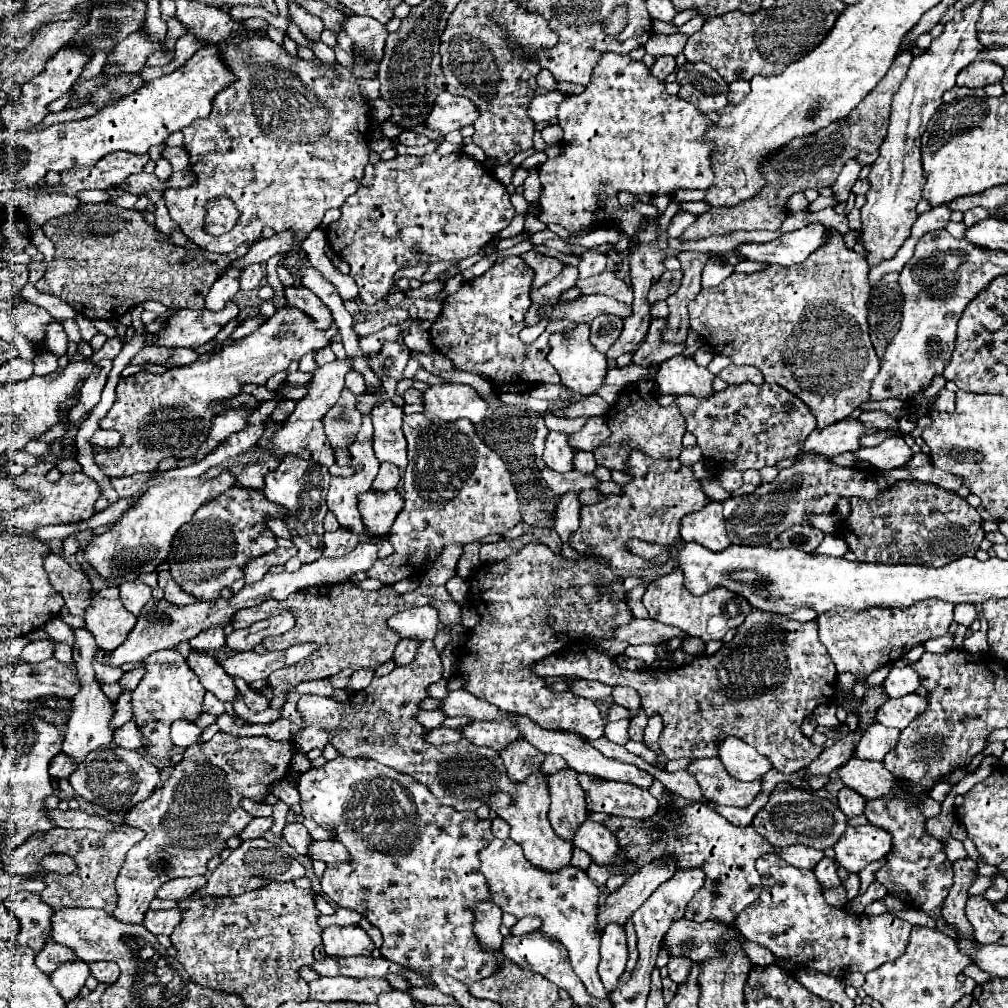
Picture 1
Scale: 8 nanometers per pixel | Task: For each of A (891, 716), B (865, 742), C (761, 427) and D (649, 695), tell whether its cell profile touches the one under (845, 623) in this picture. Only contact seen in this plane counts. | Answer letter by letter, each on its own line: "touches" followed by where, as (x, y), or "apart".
A: apart
B: apart
C: apart
D: touches (826, 648)

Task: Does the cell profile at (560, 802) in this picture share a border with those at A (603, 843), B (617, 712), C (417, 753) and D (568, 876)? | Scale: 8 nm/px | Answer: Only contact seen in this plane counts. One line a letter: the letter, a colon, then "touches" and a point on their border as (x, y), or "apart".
A: touches (576, 826)
B: apart
C: touches (549, 819)
D: apart

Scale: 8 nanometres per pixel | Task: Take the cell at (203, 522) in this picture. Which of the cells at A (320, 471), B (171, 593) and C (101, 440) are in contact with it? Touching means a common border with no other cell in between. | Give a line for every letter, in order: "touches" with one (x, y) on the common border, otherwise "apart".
A: touches (278, 504)
B: touches (181, 588)
C: apart

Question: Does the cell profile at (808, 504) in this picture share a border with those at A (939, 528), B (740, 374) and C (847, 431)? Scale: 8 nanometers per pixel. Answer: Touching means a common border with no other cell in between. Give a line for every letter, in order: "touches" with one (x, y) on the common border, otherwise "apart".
A: touches (863, 497)
B: apart
C: touches (815, 453)

